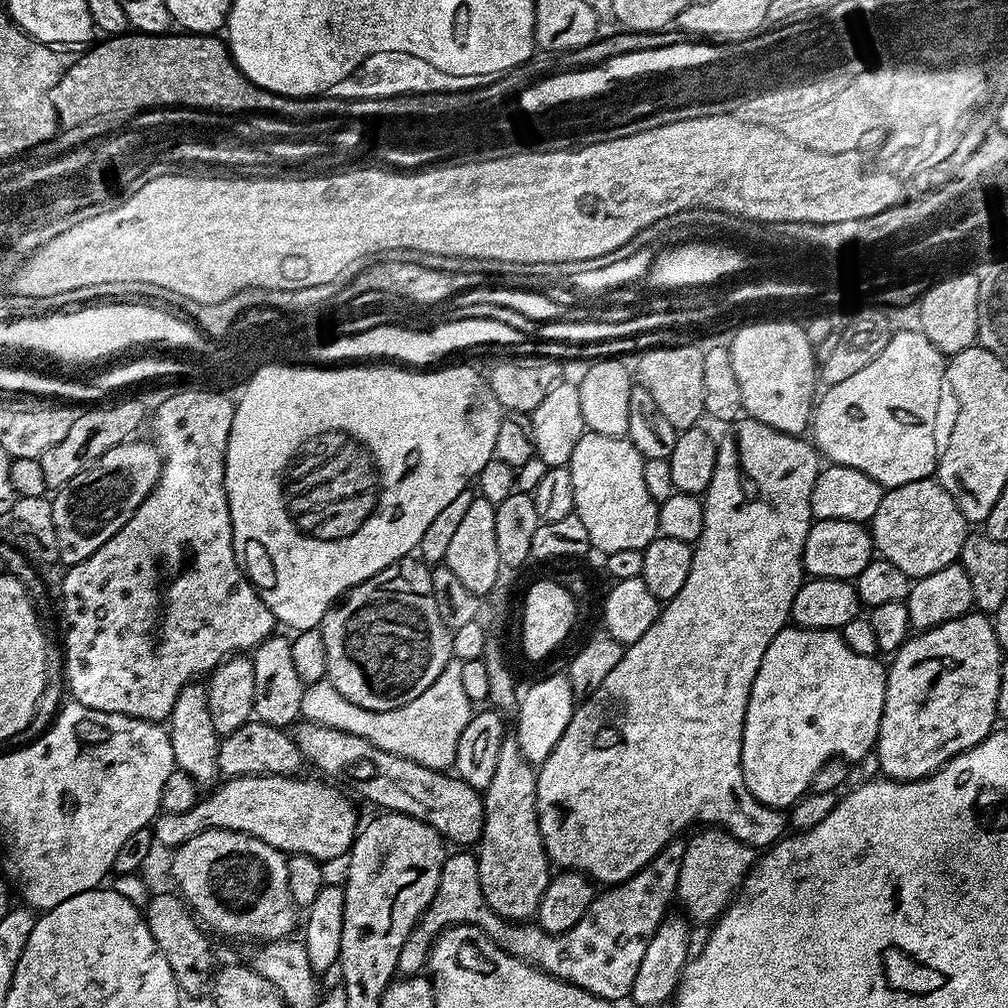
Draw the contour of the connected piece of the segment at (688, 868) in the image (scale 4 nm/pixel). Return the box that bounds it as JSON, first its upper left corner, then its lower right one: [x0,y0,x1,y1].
[676,830,758,922]

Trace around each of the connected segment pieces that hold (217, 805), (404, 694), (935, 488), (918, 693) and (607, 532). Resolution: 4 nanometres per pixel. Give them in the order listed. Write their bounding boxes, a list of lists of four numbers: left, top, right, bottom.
[[154,775,358,862],[318,558,453,712],[870,478,970,578],[874,610,1001,780],[566,430,660,553]]

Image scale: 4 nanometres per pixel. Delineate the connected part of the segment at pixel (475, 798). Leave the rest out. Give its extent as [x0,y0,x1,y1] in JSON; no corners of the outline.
[294,723,484,846]

